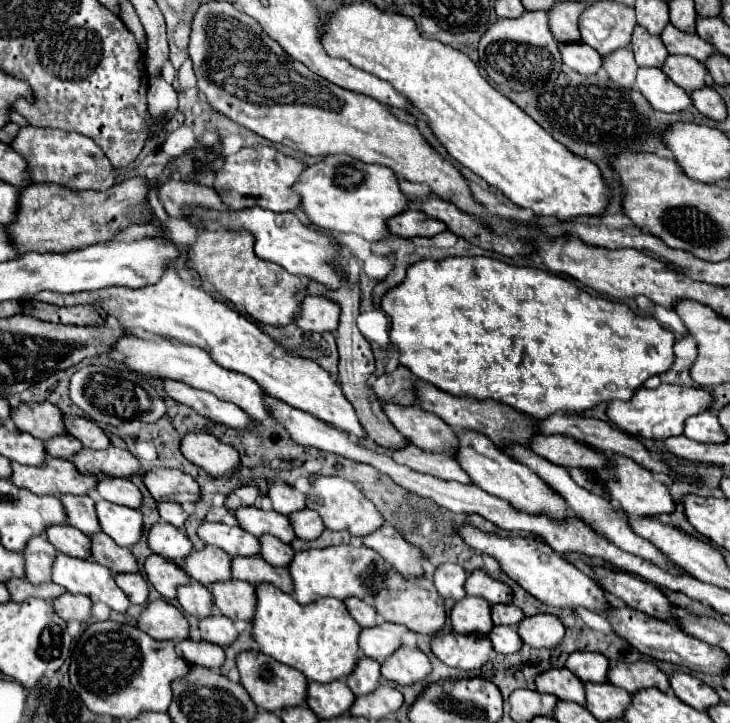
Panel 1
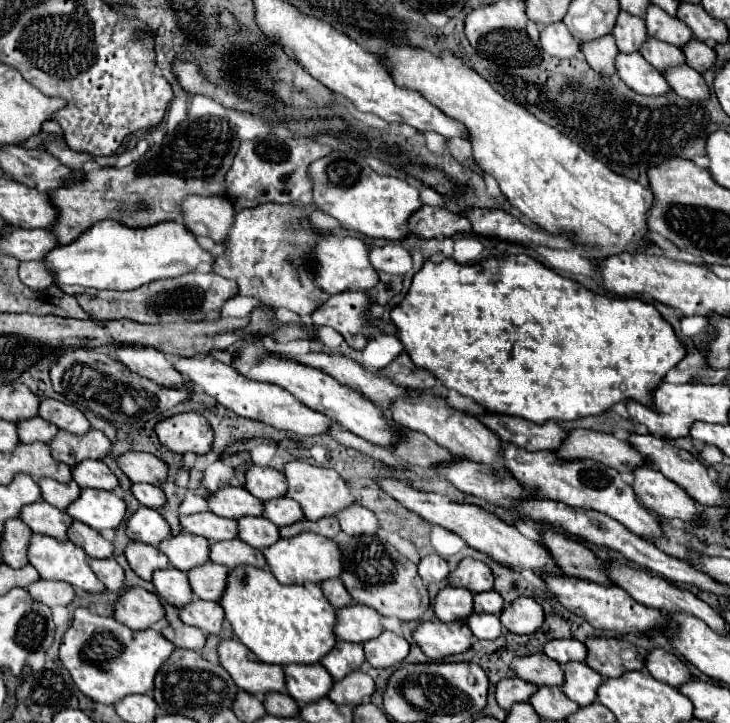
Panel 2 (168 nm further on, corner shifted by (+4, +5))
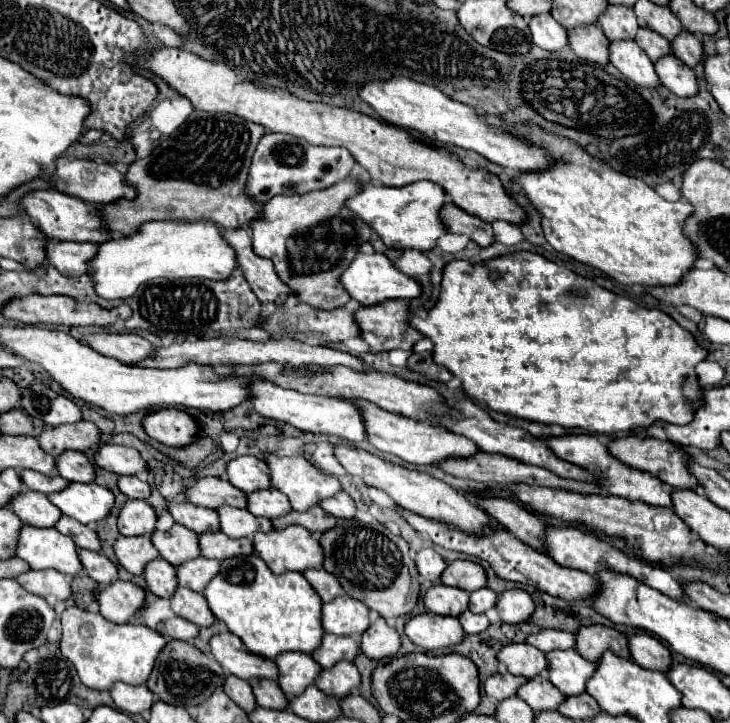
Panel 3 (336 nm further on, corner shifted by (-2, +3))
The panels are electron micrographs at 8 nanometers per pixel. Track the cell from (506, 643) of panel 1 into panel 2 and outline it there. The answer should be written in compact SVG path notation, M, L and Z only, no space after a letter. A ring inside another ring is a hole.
M473 613L469 619L467 619L467 625L469 629L473 631L473 635L477 635L477 639L497 639L505 629L499 621L497 615L489 615L489 613Z

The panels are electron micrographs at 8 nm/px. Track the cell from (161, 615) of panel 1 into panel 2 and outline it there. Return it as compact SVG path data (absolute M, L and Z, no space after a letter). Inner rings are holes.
M131 587L121 593L115 605L115 619L133 631L145 631L165 621L165 609L155 593Z

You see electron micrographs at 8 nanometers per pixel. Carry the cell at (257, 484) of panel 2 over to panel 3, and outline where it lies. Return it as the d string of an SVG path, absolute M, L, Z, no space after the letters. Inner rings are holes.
M251 455L231 459L225 465L225 473L227 473L227 481L235 485L237 489L241 489L243 493L271 487L267 465L263 465L261 459L251 457Z

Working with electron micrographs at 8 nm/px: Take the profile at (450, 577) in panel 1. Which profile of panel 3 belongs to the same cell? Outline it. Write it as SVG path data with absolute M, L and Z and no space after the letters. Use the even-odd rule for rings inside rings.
M421 549L417 555L415 555L415 565L417 565L417 571L423 579L427 581L439 581L443 569L445 569L445 561L441 559L441 555L435 551L435 549Z

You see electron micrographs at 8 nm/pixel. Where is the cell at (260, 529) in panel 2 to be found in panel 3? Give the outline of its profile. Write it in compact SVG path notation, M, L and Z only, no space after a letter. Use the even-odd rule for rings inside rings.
M217 507L215 509L219 515L219 529L227 535L227 537L253 537L253 533L257 531L271 531L273 525L267 517L255 517L251 513L247 513L247 509L235 509L235 507Z

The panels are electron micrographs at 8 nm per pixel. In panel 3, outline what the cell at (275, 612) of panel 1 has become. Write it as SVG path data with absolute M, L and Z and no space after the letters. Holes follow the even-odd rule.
M255 553L221 561L219 573L203 589L211 613L225 621L243 645L261 657L273 659L285 651L313 653L321 645L323 625L319 621L321 601L307 579L297 571L275 575Z

